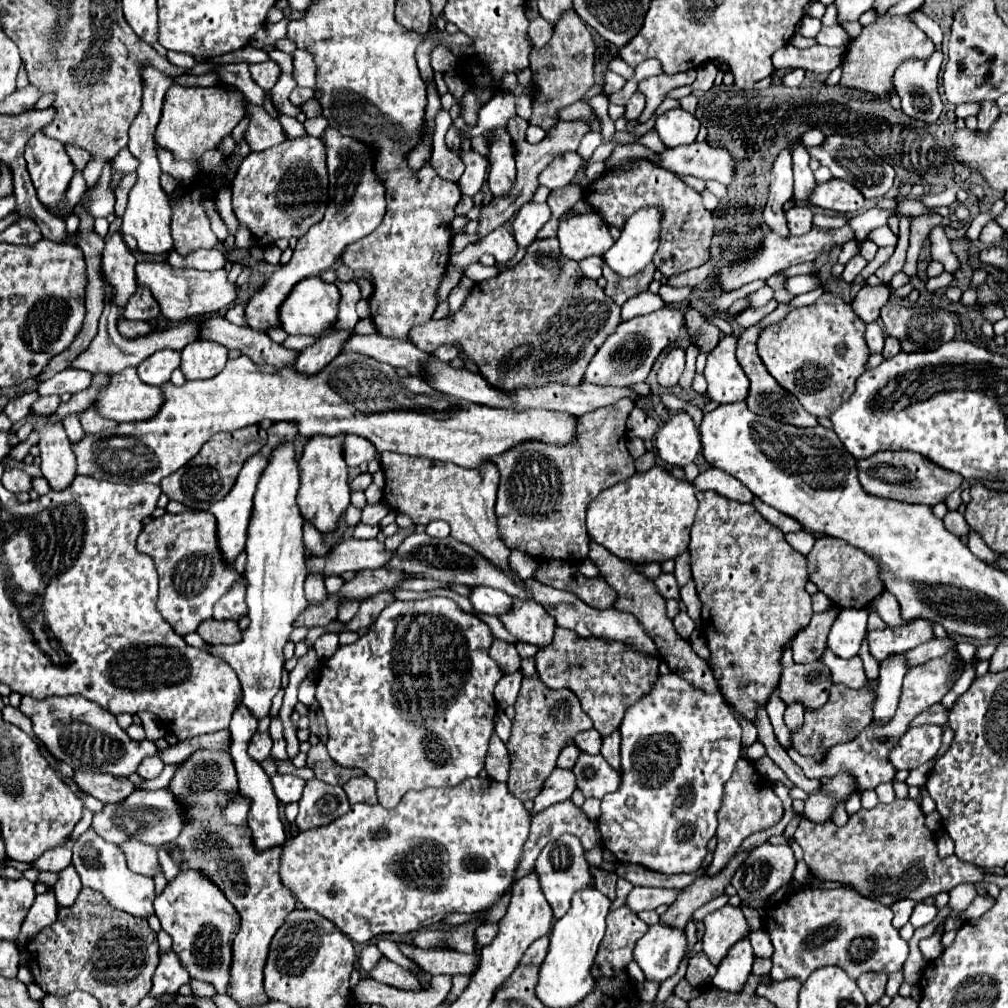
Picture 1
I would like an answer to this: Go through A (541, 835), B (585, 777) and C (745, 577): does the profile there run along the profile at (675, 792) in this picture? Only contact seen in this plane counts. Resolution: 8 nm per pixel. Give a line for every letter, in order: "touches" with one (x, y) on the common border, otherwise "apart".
A: touches (598, 831)
B: touches (616, 789)
C: touches (725, 700)

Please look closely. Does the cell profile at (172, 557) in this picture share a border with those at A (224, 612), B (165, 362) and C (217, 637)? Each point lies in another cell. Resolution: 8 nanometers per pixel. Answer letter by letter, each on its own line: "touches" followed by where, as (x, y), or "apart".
A: touches (222, 596)
B: apart
C: touches (202, 622)

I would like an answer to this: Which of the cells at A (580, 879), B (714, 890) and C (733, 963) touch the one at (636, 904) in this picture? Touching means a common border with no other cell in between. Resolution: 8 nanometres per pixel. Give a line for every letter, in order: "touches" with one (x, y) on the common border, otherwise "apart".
A: apart
B: touches (675, 898)
C: apart

